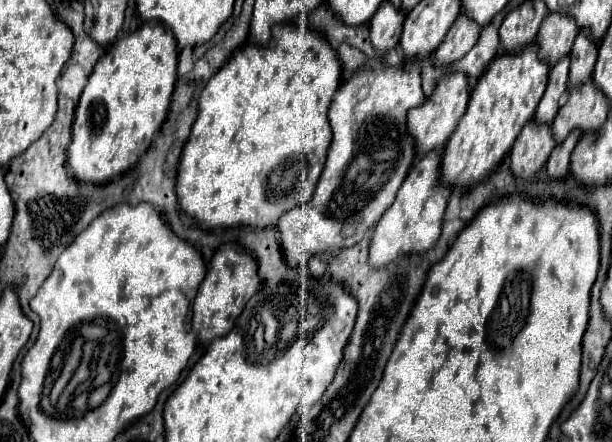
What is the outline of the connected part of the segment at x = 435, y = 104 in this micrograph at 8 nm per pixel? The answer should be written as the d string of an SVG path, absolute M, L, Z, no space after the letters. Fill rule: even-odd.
M451 73L445 75L433 95L417 109L411 109L407 113L407 129L411 131L411 137L415 139L417 153L429 153L429 151L441 151L447 145L447 139L455 131L457 123L465 115L469 101L469 89L467 89L467 77L463 73Z

